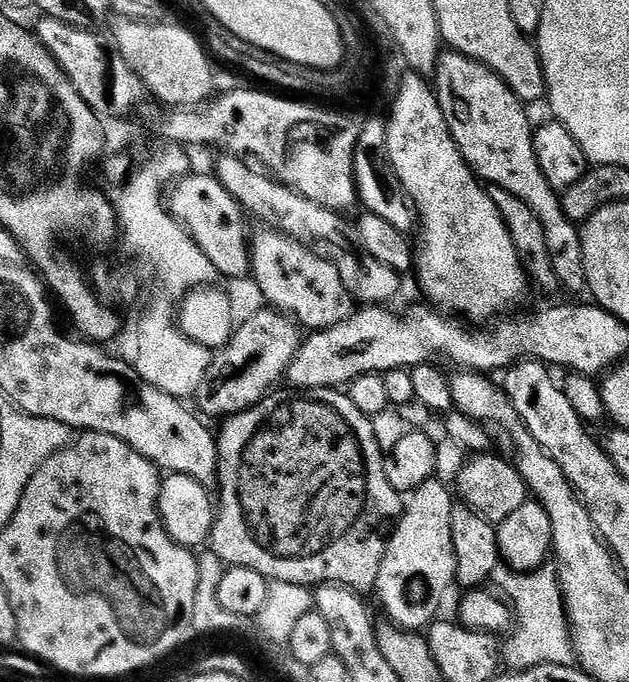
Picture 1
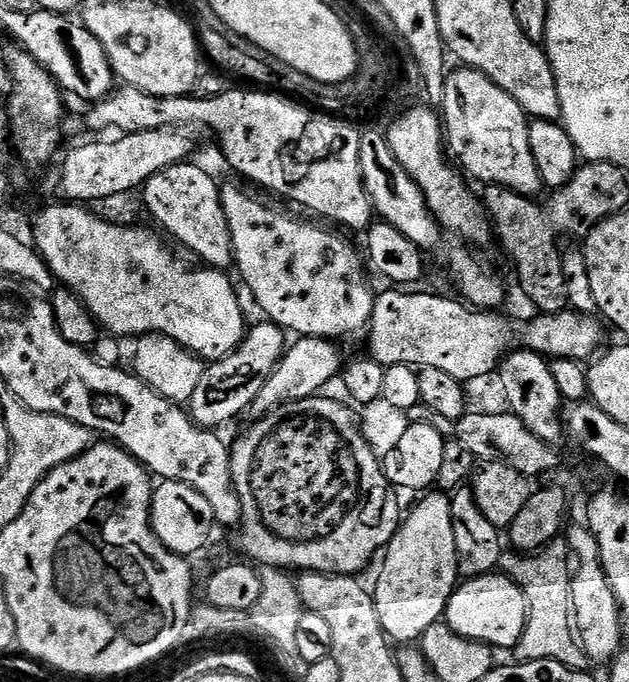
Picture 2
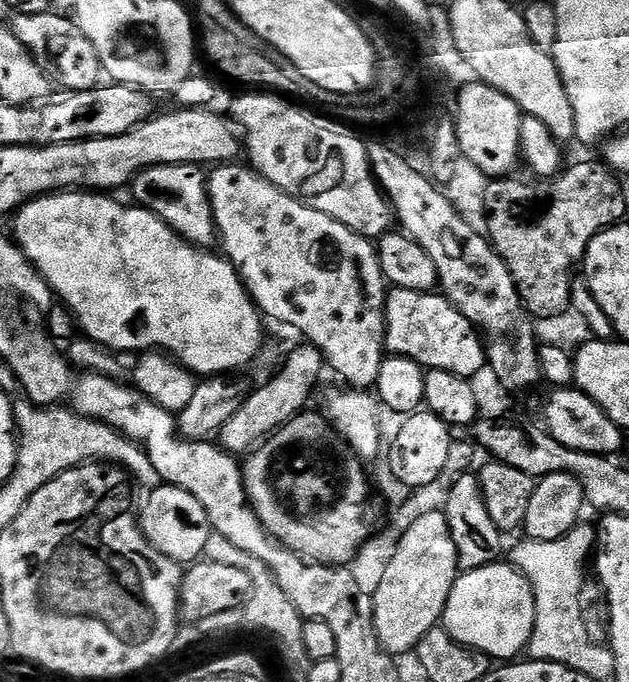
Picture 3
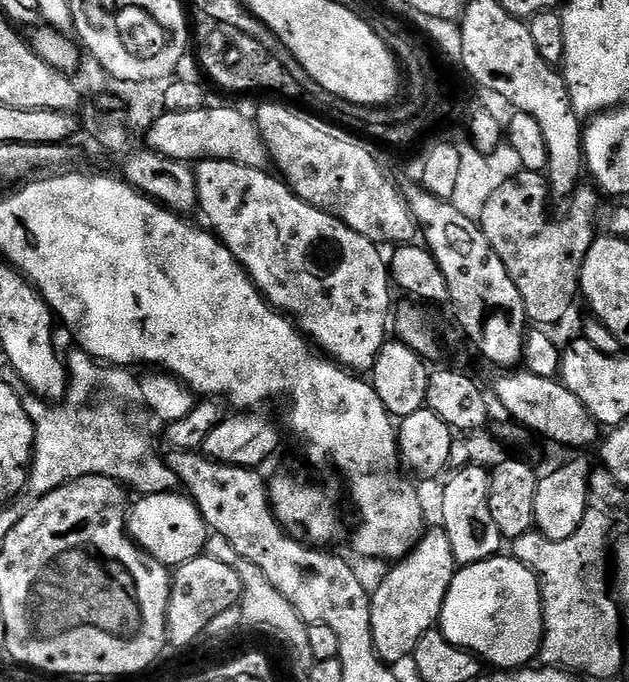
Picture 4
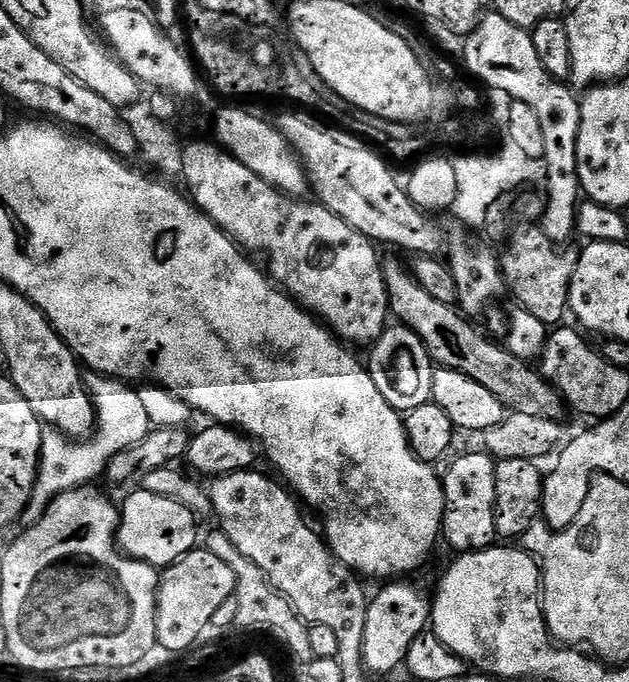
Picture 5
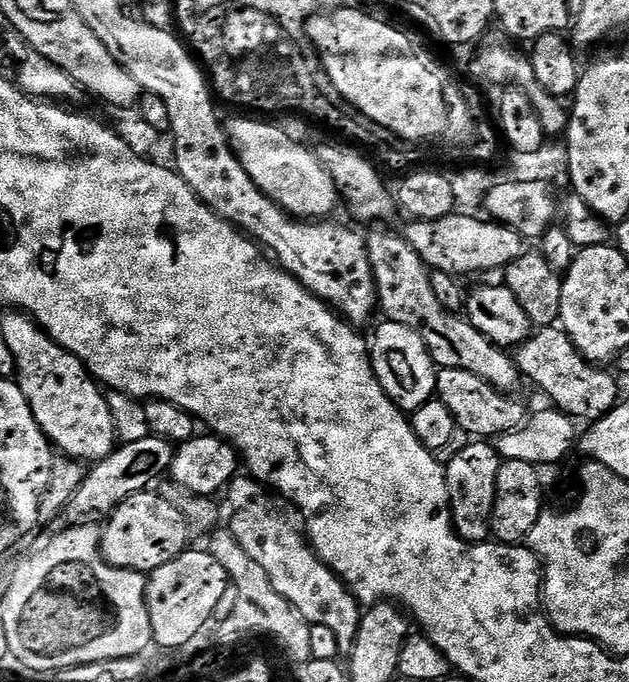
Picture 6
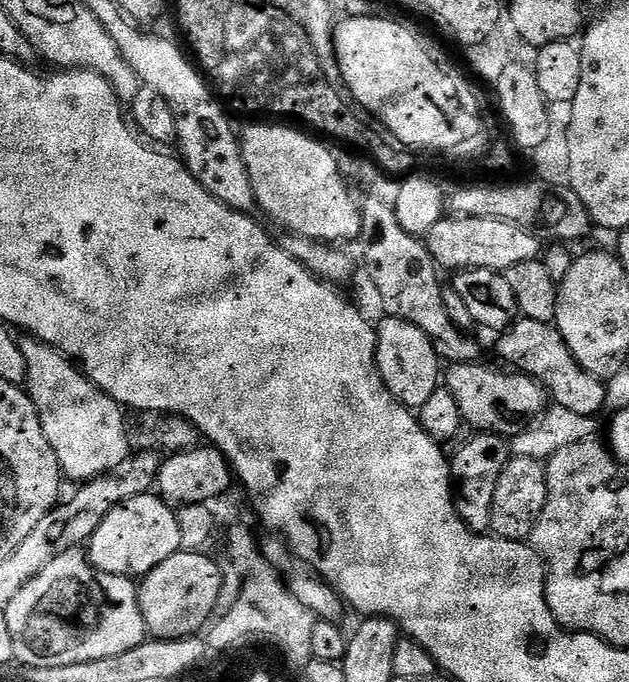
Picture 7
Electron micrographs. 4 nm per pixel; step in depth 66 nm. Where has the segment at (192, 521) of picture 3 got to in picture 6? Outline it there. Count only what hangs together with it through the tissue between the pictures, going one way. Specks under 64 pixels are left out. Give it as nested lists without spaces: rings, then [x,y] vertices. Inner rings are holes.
[[[156,490],[135,492],[133,496],[128,496],[111,512],[107,520],[108,525],[103,525],[100,534],[100,553],[104,561],[115,568],[129,568],[135,572],[151,574],[158,566],[166,566],[166,562],[178,558],[189,547],[189,520],[182,518],[180,511],[166,502],[166,498],[162,498]]]

